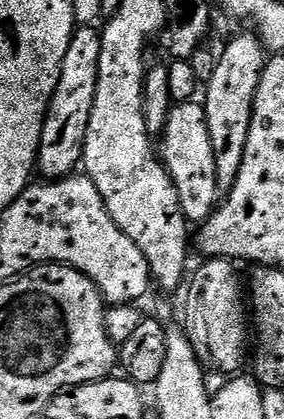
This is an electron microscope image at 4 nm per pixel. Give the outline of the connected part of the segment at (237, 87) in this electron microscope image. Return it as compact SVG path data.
M257 34L238 35L226 48L220 51L218 64L212 79L204 85L204 106L206 109L206 120L208 121L208 137L212 137L212 153L216 157L216 185L219 196L225 197L236 185L236 177L240 171L240 165L244 159L244 149L248 145L248 129L252 125L252 109L254 108L254 98L256 89L260 85L262 70L266 68L268 58L267 48L264 46Z

